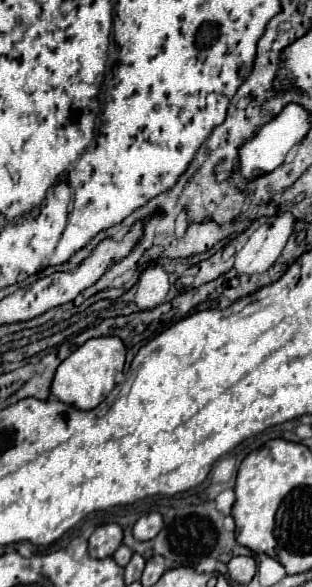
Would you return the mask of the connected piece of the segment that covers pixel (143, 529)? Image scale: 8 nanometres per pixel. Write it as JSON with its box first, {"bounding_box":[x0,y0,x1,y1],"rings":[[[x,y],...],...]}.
{"bounding_box":[134,512,162,542],"rings":[[[150,512],[144,514],[136,524],[134,524],[134,538],[144,542],[144,540],[152,540],[162,528],[162,516],[158,512]]]}

